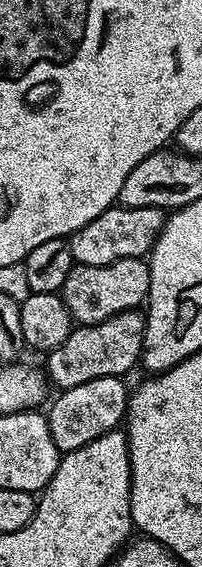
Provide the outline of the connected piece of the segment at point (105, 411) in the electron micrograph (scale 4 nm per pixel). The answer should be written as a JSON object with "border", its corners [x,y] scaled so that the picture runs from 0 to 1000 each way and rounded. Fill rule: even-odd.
{"border":[[[604,663],[470,665],[470,672],[411,672],[351,686],[302,690],[267,707],[262,720],[233,725],[252,771],[287,795],[411,792],[450,778],[510,771],[535,760],[574,760],[604,751],[639,721],[644,684],[619,684],[624,670]]]}

